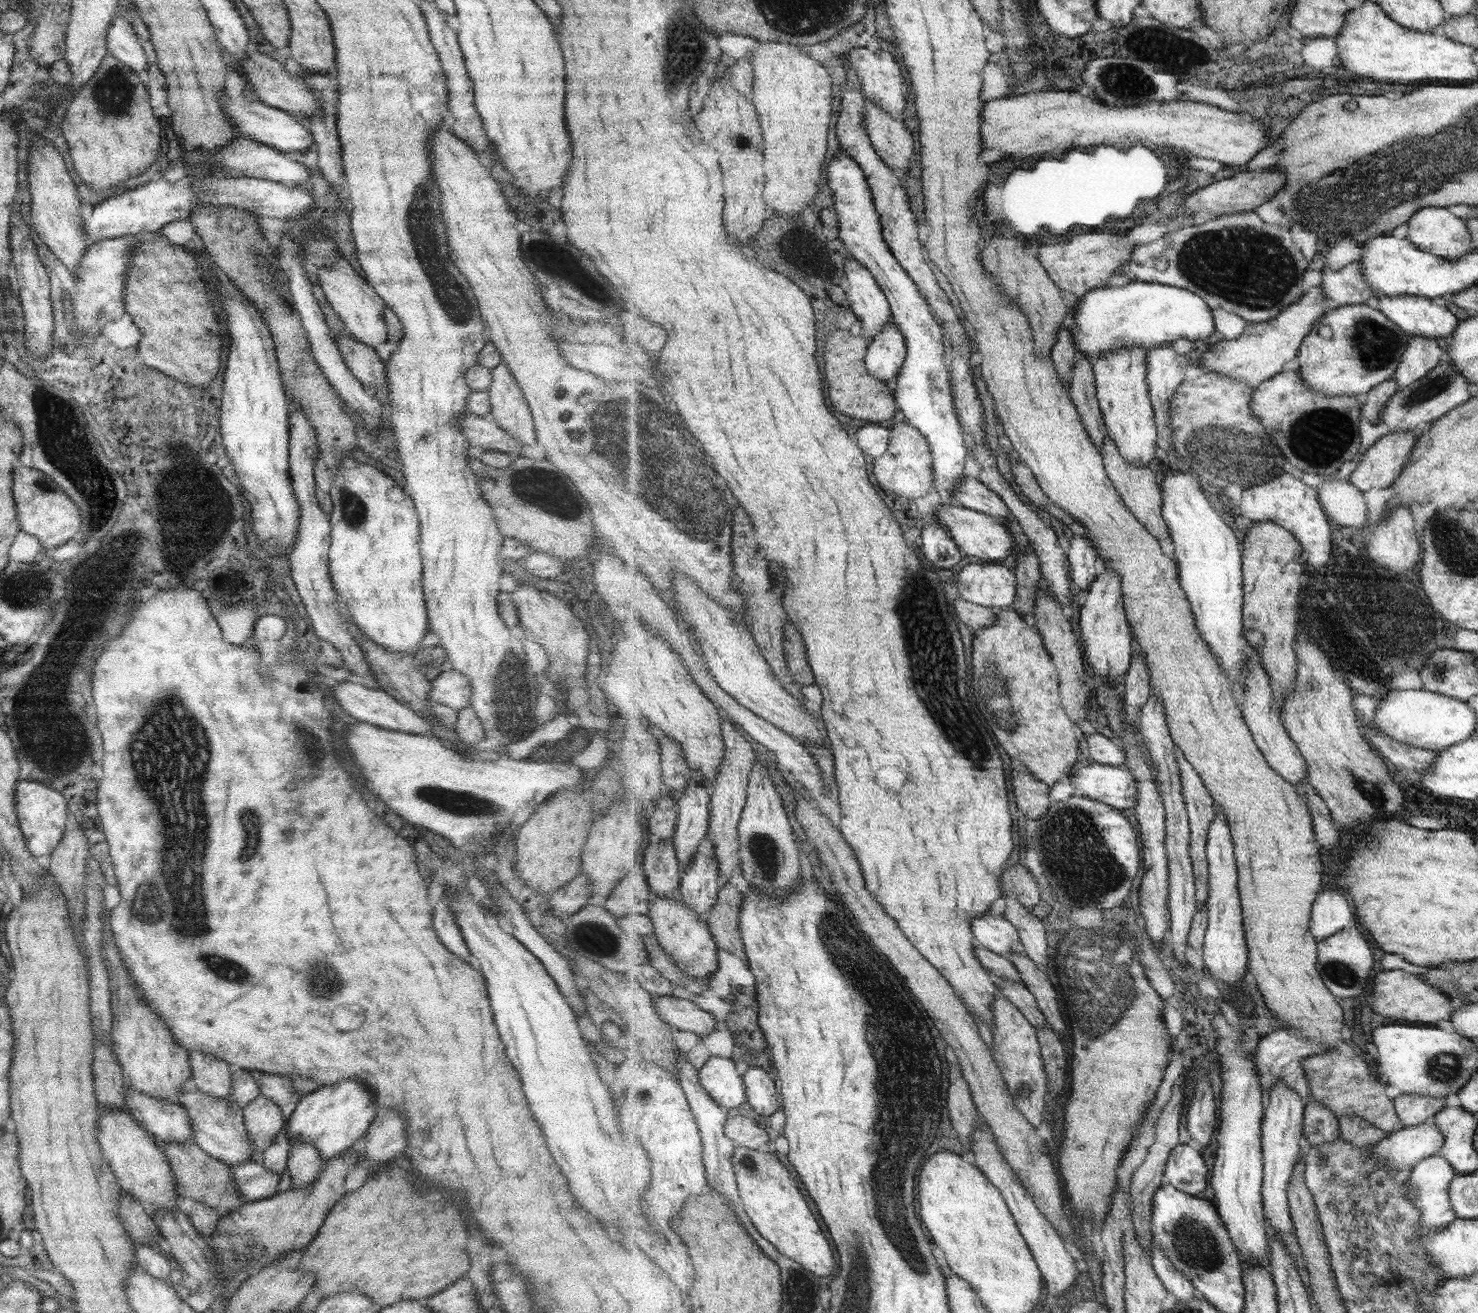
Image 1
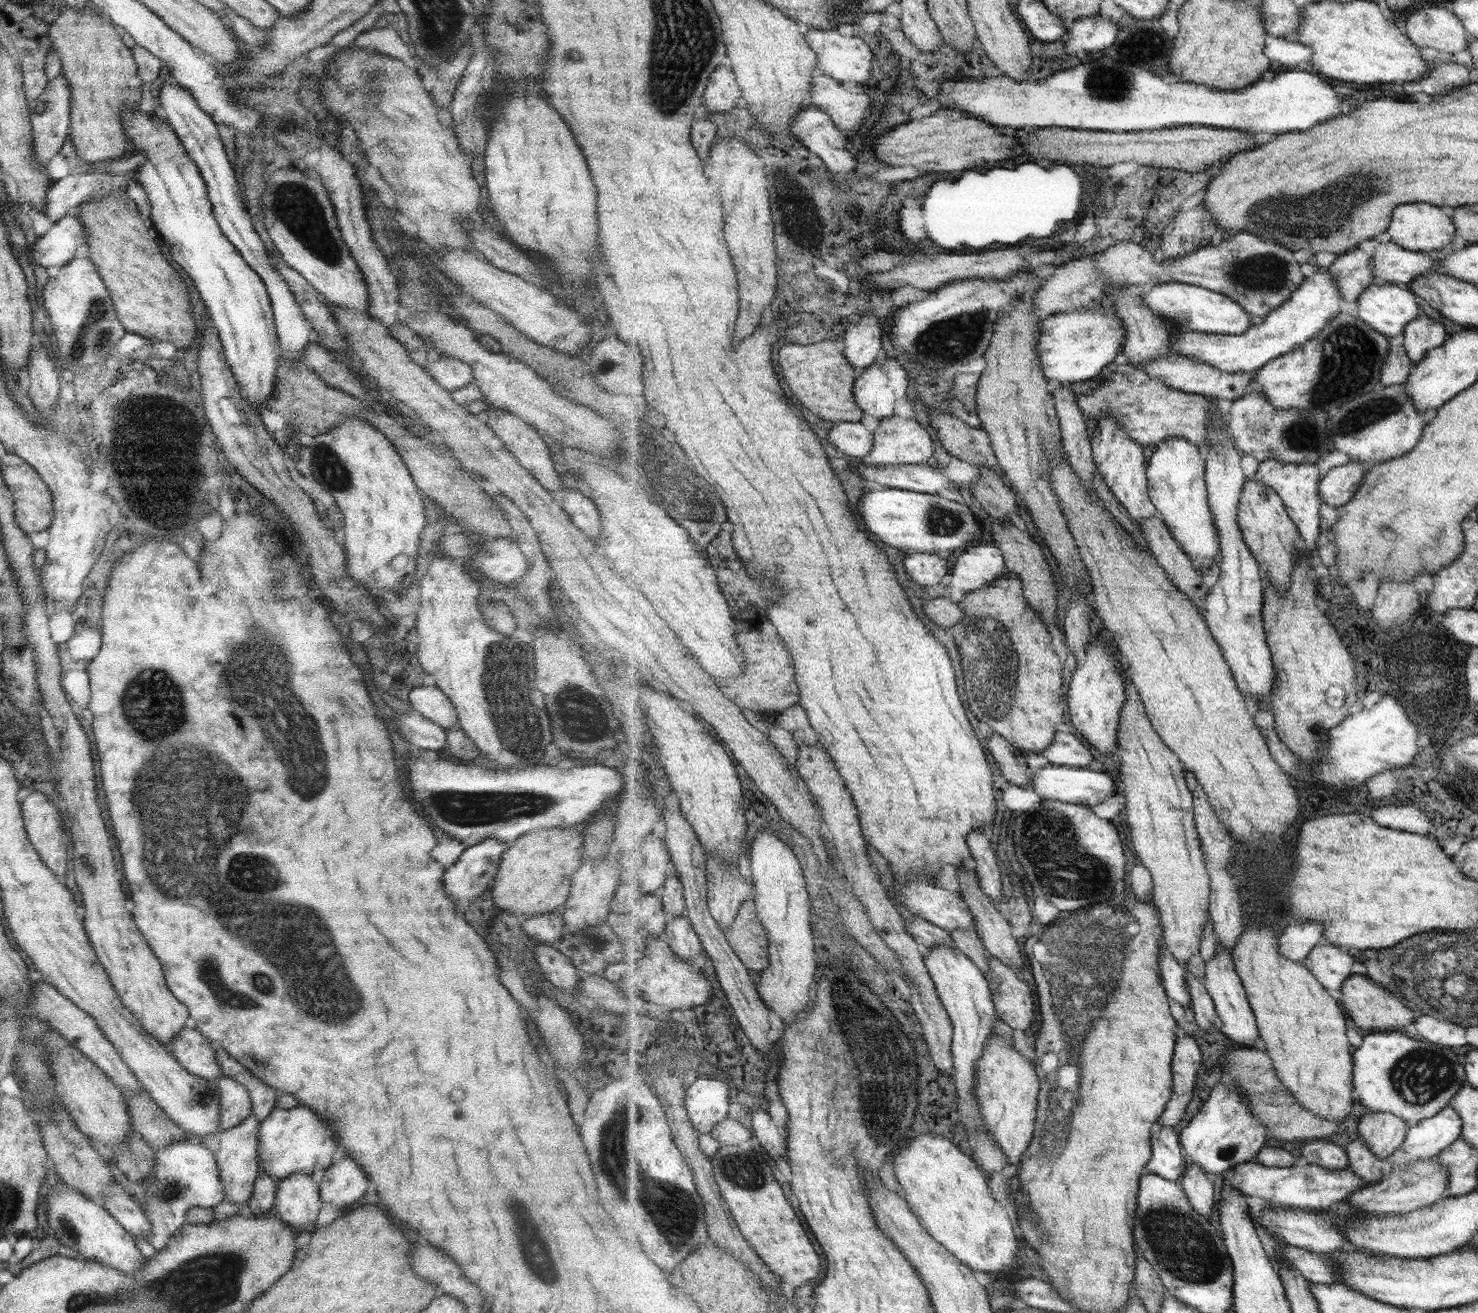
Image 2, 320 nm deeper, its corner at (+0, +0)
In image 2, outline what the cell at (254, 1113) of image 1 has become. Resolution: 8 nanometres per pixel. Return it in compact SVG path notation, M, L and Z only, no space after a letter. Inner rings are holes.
M249 1115L243 1122L227 1130L215 1131L204 1137L192 1135L184 1131L184 1140L195 1142L204 1146L213 1155L218 1177L223 1191L223 1201L232 1202L233 1204L242 1204L248 1202L252 1186L260 1173L257 1166L257 1131L258 1121L253 1115Z

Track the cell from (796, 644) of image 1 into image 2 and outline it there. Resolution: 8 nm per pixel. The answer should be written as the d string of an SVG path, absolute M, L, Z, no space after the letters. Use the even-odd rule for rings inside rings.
M760 630L753 631L738 631L736 639L743 649L745 655L744 671L735 678L720 678L716 679L720 689L741 708L748 708L754 713L767 714L772 718L776 718L787 708L795 706L800 702L800 690L796 681L796 674L793 668L793 661L785 641L781 635L776 637L764 636Z

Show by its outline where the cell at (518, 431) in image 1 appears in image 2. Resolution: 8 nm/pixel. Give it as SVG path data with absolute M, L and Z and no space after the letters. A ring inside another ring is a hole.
M487 407L481 415L484 423L497 435L504 447L516 458L519 466L529 471L536 479L537 484L544 487L548 492L559 491L563 488L563 477L559 476L553 469L553 462L549 457L548 447L542 441L542 437L525 424L519 417L513 416L500 408Z

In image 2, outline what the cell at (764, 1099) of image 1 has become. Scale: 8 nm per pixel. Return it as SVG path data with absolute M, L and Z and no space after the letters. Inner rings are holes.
M758 1108L753 1113L752 1129L762 1148L772 1158L783 1158L789 1161L788 1136L790 1132L787 1125L773 1122L773 1118L767 1113L767 1108L765 1110Z

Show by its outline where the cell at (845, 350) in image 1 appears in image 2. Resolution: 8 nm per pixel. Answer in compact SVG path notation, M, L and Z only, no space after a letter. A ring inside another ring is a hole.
M820 342L819 345L787 345L779 350L778 363L786 384L790 387L794 398L805 406L812 414L825 418L831 423L859 422L863 418L863 409L857 404L854 385L859 374L854 369L850 360L845 356L844 345L841 342Z

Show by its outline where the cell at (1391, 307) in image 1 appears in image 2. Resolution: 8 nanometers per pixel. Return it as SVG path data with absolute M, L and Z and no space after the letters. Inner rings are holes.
M1392 283L1369 286L1356 303L1357 316L1388 337L1403 335L1405 327L1423 314L1417 295Z

